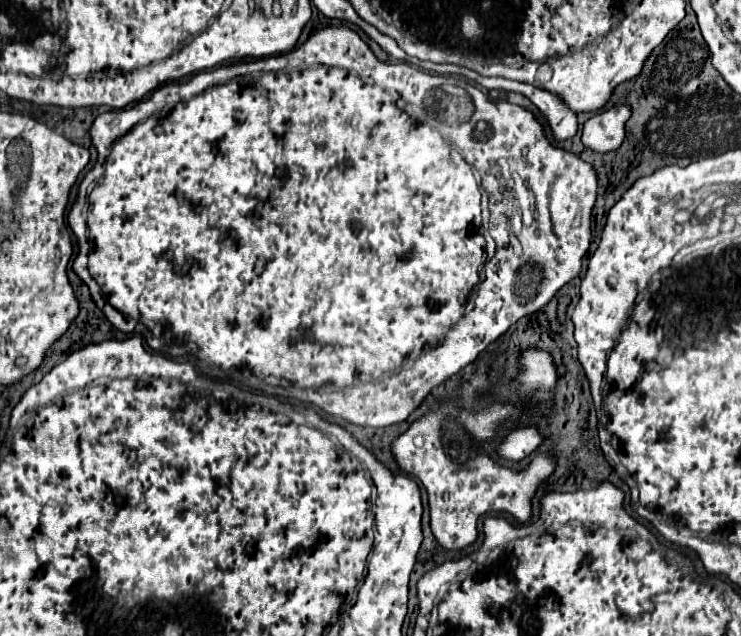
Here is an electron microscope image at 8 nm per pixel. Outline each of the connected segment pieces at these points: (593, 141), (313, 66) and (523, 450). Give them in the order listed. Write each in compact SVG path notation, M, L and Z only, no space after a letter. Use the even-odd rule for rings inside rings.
M615 105L603 113L597 113L583 125L581 143L597 153L609 153L621 145L625 137L625 121L631 109L627 105Z
M327 27L321 29L317 35L309 37L299 49L293 49L289 53L251 59L237 65L197 73L183 83L157 88L148 100L139 101L135 107L103 113L95 119L91 127L98 161L79 185L77 201L69 213L69 225L79 241L79 255L74 259L73 270L89 287L97 307L105 313L113 327L123 333L135 333L135 321L147 327L143 327L143 337L151 349L165 353L165 343L169 347L187 345L187 349L195 357L209 365L221 367L225 373L235 377L241 387L249 387L251 391L265 395L297 399L325 414L355 425L383 428L401 423L409 417L413 409L421 405L421 401L429 395L433 387L441 385L445 379L473 363L477 355L489 343L501 337L515 321L539 311L565 283L577 277L581 271L581 259L591 243L591 209L597 195L595 169L572 152L551 143L533 113L507 101L491 101L467 81L465 89L457 87L459 81L461 77L429 75L409 63L383 63L373 55L369 45L355 31L347 27ZM361 51L365 51L365 57L359 57ZM427 85L443 87L431 89L429 97L425 99ZM465 91L469 93L475 111L469 105ZM100 177L95 189L89 193L87 203L87 188ZM525 203L531 205L533 225L523 227L519 241L523 247L523 255L517 255L517 237L511 225L511 207L525 207ZM479 234L485 237L485 251L477 241Z
M527 425L527 427L517 427L511 429L509 435L501 439L501 445L497 447L497 455L521 463L525 457L529 457L533 451L537 451L545 441L545 435L539 431L537 425Z

